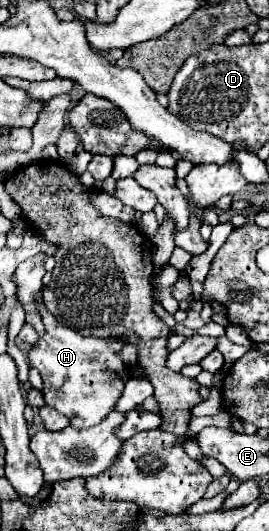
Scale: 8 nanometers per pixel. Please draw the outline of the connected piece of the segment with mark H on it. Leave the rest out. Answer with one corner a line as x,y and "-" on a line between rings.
42,293
36,295
36,307
42,315
42,323
44,323
46,333
36,345
30,347
28,361
30,361
32,367
36,367
40,371
40,375
44,379
42,395
44,395
46,405
50,405
50,407
58,409
60,413
64,413
70,419
70,425
76,427
76,429
86,429
86,427
92,427
92,425
100,423
116,407
116,401
120,399
126,381
132,377
130,365
126,365
120,357
120,349
124,347
124,339
122,337
104,337
104,339
84,337
84,335
76,333
74,329
68,329
66,325
58,323
56,317
46,309

